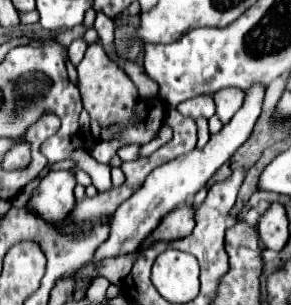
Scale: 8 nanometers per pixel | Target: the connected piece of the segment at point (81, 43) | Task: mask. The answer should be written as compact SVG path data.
M83 38L73 40L73 44L67 48L67 52L69 52L69 60L71 60L71 62L77 66L77 64L81 62L81 58L83 58L85 50L87 50L87 42L85 42Z

